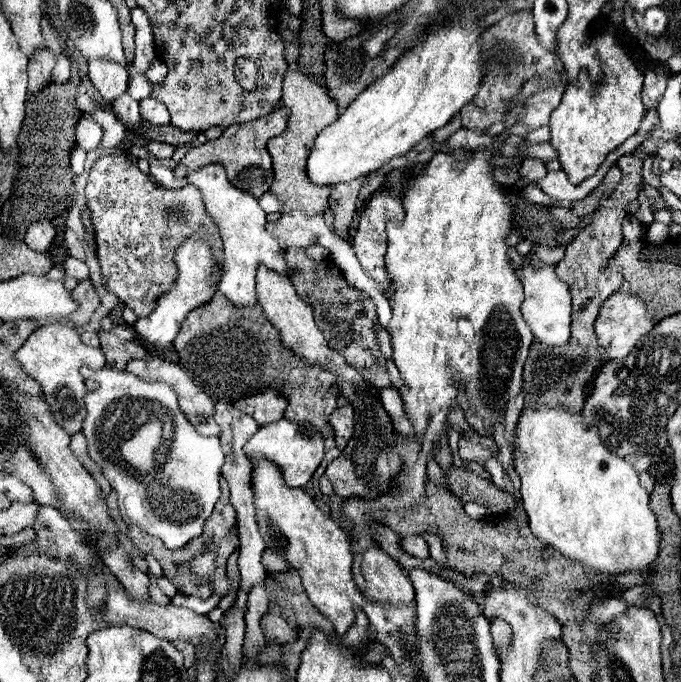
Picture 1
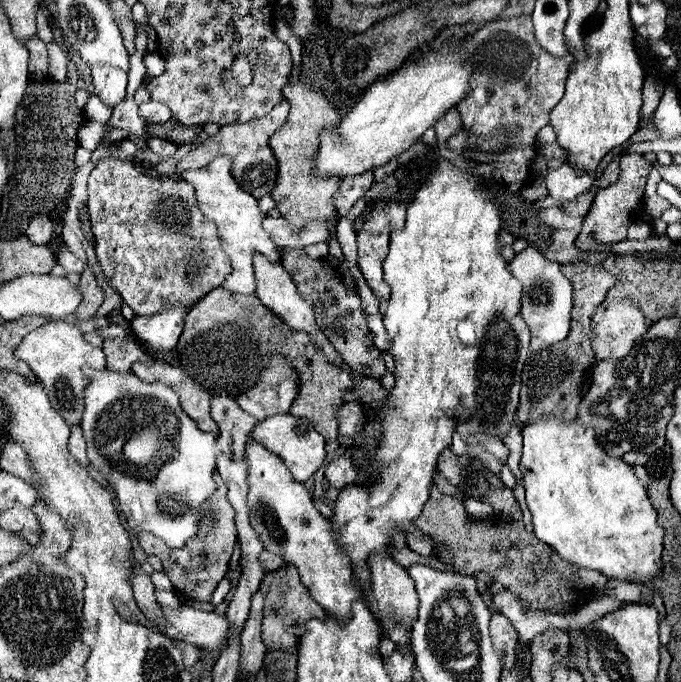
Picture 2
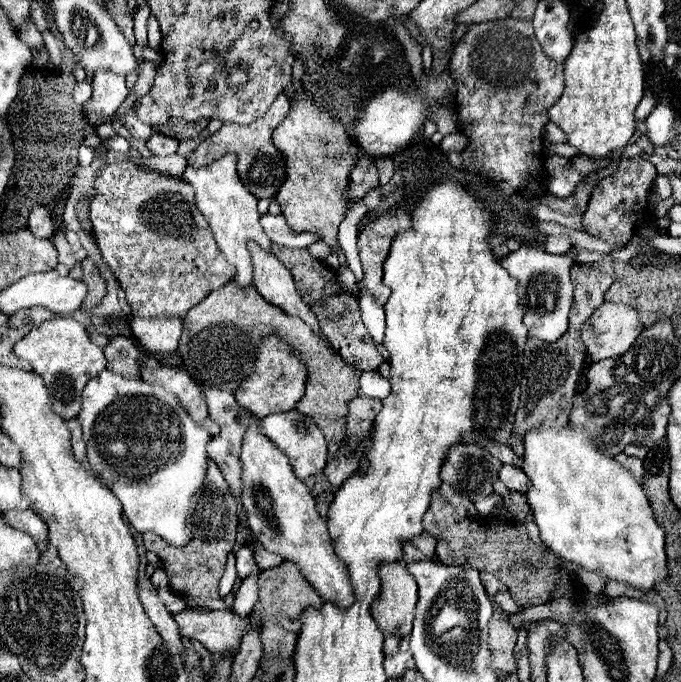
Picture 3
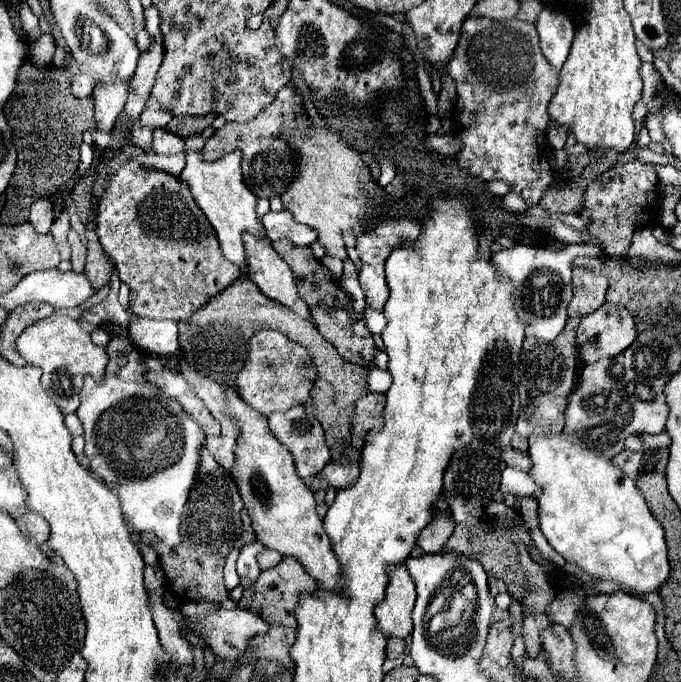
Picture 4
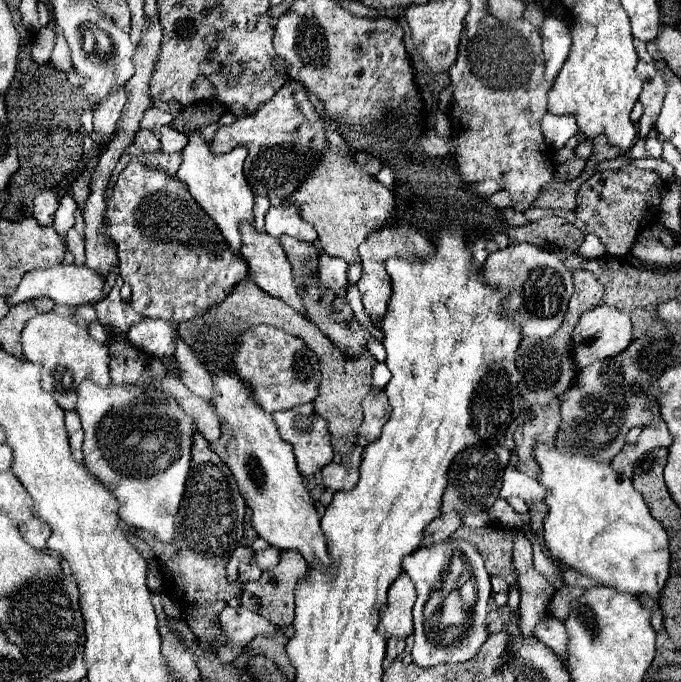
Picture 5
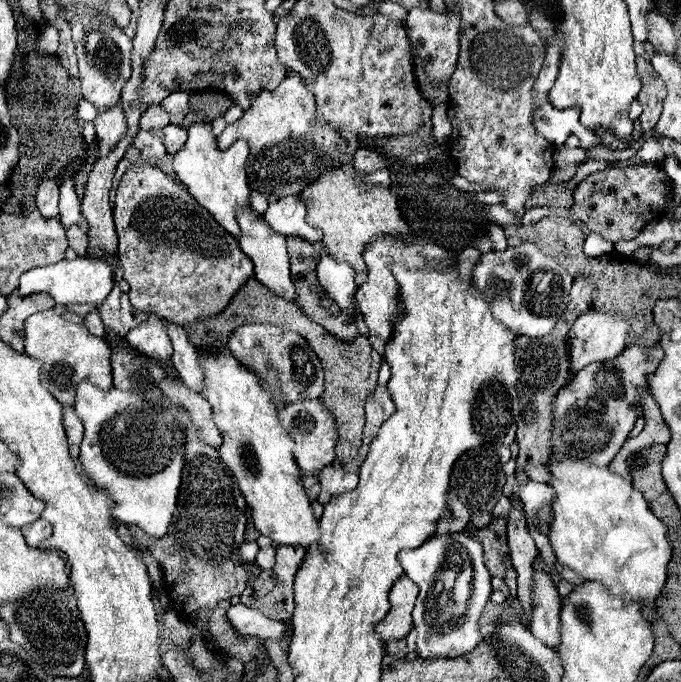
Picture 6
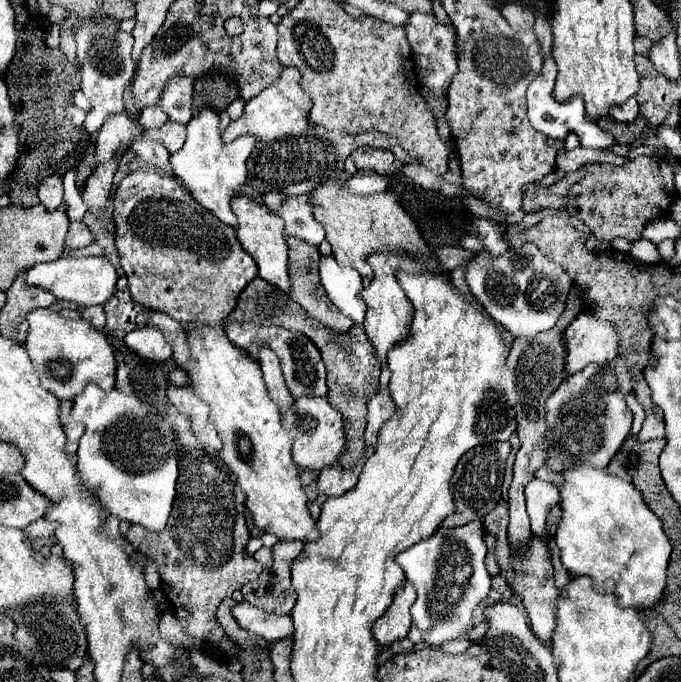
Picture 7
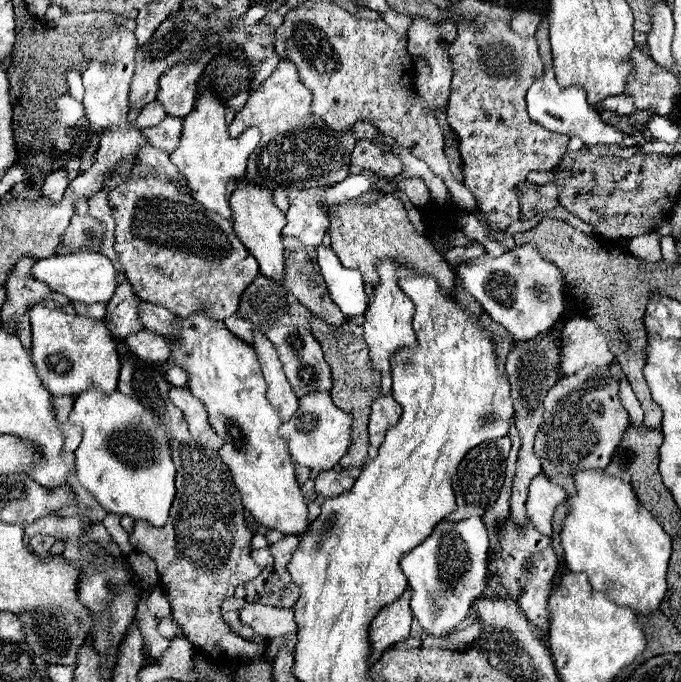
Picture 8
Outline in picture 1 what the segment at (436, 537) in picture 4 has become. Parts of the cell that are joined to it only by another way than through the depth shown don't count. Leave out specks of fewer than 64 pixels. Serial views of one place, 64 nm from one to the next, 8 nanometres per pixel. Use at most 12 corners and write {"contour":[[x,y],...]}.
{"contour":[[422,536],[402,538],[404,552],[428,558],[428,544]]}

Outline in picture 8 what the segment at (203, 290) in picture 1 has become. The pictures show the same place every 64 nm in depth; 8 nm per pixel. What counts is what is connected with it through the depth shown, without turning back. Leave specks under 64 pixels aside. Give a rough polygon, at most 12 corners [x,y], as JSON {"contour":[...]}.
{"contour":[[150,330],[130,334],[126,346],[146,362],[166,362],[170,348]]}

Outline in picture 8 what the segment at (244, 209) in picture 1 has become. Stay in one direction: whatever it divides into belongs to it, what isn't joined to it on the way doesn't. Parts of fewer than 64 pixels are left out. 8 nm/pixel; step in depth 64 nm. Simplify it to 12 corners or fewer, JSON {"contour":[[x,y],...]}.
{"contour":[[198,92],[170,160],[192,196],[230,220],[226,184],[246,172],[258,128],[232,138],[226,104]]}

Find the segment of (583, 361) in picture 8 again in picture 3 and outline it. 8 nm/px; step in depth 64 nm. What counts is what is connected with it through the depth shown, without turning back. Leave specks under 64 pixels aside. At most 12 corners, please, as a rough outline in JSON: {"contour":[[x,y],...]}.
{"contour":[[602,304],[582,326],[592,362],[628,352],[644,328],[626,304]]}

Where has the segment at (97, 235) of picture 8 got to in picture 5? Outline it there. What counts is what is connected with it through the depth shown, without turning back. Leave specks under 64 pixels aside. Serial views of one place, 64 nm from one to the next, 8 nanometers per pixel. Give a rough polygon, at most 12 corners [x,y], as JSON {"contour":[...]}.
{"contour":[[70,228],[66,234],[68,250],[76,264],[84,264],[84,236]]}

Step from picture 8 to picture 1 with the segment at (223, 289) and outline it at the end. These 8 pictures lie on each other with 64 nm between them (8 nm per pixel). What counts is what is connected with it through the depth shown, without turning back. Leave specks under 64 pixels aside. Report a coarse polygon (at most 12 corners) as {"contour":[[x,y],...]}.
{"contour":[[126,156],[86,184],[106,288],[152,314],[182,240],[222,240],[198,188],[168,190]]}

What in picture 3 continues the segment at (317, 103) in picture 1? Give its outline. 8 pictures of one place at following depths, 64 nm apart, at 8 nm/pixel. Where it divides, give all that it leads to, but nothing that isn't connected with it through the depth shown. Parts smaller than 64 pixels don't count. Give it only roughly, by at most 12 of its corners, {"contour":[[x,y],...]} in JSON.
{"contour":[[292,98],[272,140],[296,232],[336,252],[358,150],[320,104]]}

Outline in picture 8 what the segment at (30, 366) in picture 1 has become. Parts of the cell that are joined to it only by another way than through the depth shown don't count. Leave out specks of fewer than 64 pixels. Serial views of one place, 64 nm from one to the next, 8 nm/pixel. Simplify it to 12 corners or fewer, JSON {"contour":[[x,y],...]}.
{"contour":[[30,308],[32,362],[54,396],[118,388],[104,320]]}

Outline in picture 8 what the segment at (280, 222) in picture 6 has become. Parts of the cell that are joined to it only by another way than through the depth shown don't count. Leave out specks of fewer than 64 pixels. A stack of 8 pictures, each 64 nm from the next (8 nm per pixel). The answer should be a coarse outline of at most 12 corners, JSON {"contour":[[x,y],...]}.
{"contour":[[364,174],[326,188],[286,188],[284,236],[320,246],[328,208],[370,190]]}

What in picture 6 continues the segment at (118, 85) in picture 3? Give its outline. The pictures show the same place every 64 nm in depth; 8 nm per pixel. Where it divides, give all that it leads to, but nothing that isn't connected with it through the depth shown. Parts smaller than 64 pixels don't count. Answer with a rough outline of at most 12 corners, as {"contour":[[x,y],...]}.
{"contour":[[120,104],[96,116],[100,156],[126,132]]}

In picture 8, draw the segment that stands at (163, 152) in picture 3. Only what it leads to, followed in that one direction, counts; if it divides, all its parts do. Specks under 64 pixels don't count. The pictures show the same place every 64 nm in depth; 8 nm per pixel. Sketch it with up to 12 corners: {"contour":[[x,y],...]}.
{"contour":[[166,116],[162,124],[142,130],[164,152],[178,146],[182,120]]}

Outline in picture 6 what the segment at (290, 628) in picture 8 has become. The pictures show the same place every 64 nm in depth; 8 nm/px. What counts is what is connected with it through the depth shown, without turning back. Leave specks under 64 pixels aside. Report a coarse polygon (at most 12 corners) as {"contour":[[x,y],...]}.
{"contour":[[244,604],[228,608],[242,636],[278,640],[288,622],[272,620]]}

